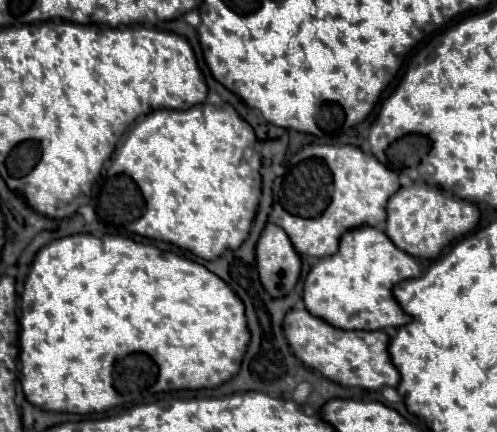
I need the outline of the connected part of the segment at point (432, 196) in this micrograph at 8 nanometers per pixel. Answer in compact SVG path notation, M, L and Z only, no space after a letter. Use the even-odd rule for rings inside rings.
M411 185L401 187L395 195L391 195L387 203L387 227L385 235L411 257L417 259L435 259L443 247L453 243L457 237L471 233L479 223L477 205L457 199L445 197L441 189L429 185Z

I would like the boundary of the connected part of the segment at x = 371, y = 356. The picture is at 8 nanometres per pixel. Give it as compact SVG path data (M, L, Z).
M291 309L283 319L283 333L285 333L285 339L297 359L301 359L313 371L321 373L323 377L327 377L343 387L383 389L383 387L395 387L399 383L399 373L387 353L389 337L383 331L341 331L341 329L327 325L323 319L313 317L307 309Z

